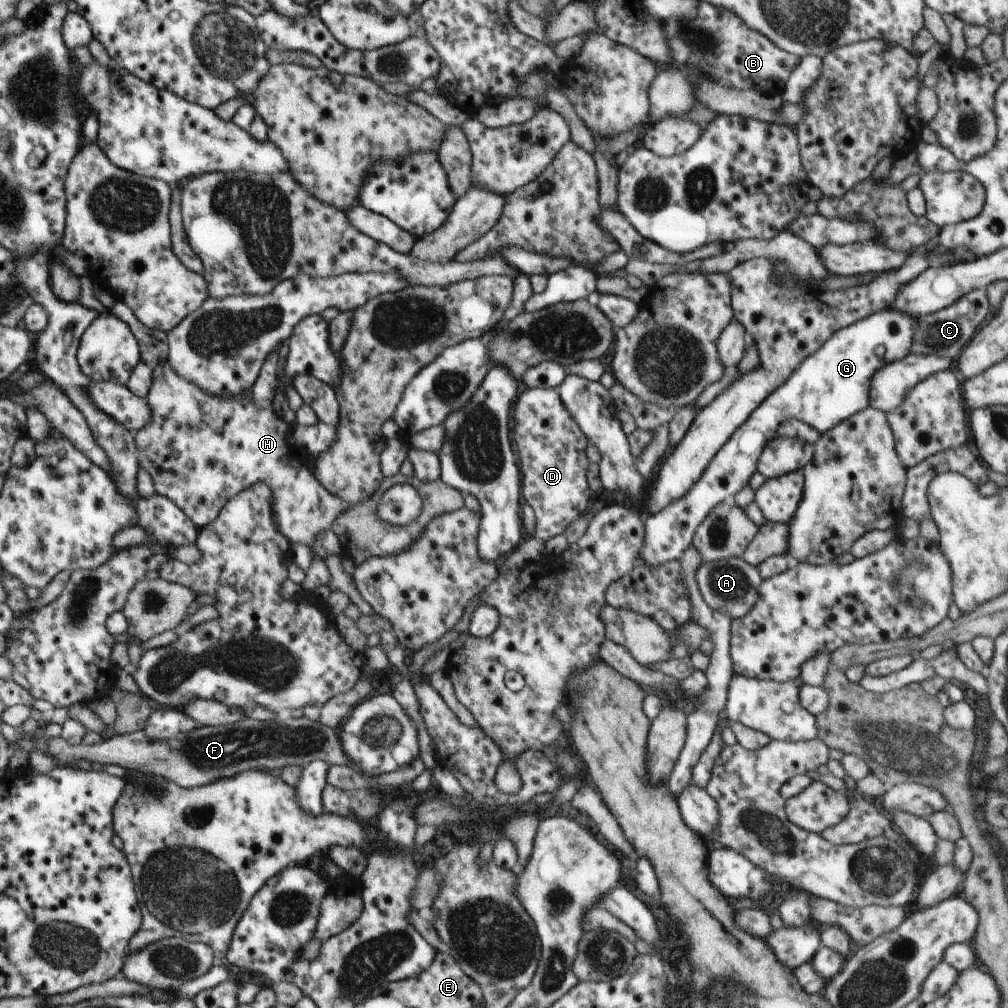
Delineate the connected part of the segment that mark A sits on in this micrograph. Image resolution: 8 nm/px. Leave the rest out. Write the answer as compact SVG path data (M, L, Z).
M742 557L703 561L695 577L708 606L732 619L741 619L754 606L758 587L763 581L759 568L746 562Z

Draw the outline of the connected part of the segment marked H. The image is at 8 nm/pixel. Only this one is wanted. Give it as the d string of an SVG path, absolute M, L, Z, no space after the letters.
M161 360L158 364L158 368L155 368L154 372L154 384L151 387L151 391L146 396L151 408L151 421L142 427L135 434L135 445L137 448L138 462L140 467L144 467L148 474L151 474L152 480L155 484L155 492L169 498L178 508L187 516L190 520L201 530L203 527L208 526L211 522L216 520L218 513L230 498L236 496L238 492L242 492L245 488L252 487L254 483L258 481L264 481L273 492L273 513L278 523L279 531L286 535L286 538L293 543L300 543L306 546L314 542L315 536L323 530L330 529L334 519L342 514L350 504L345 500L339 498L335 494L332 494L327 488L324 488L319 480L312 474L309 469L310 457L303 448L295 441L294 436L294 424L285 422L285 420L274 409L258 408L251 399L251 391L245 391L235 397L228 396L228 398L218 398L218 396L208 396L204 394L198 385L192 384L185 377L178 376L177 372L169 365L168 362Z

